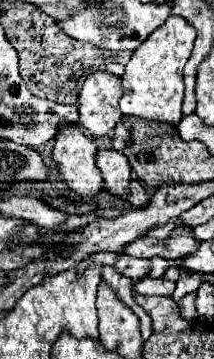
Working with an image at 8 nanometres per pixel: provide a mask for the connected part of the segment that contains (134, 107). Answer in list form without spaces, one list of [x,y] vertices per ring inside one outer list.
[[[169,17],[165,25],[155,29],[149,39],[133,51],[131,61],[125,65],[123,97],[119,99],[123,115],[135,115],[143,119],[163,121],[177,125],[183,103],[183,67],[193,51],[197,33],[183,17]]]

